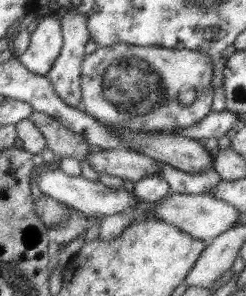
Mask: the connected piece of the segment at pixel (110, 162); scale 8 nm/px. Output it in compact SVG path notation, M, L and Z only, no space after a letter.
M133 149L92 150L86 159L99 175L107 173L132 183L160 173L156 160Z

